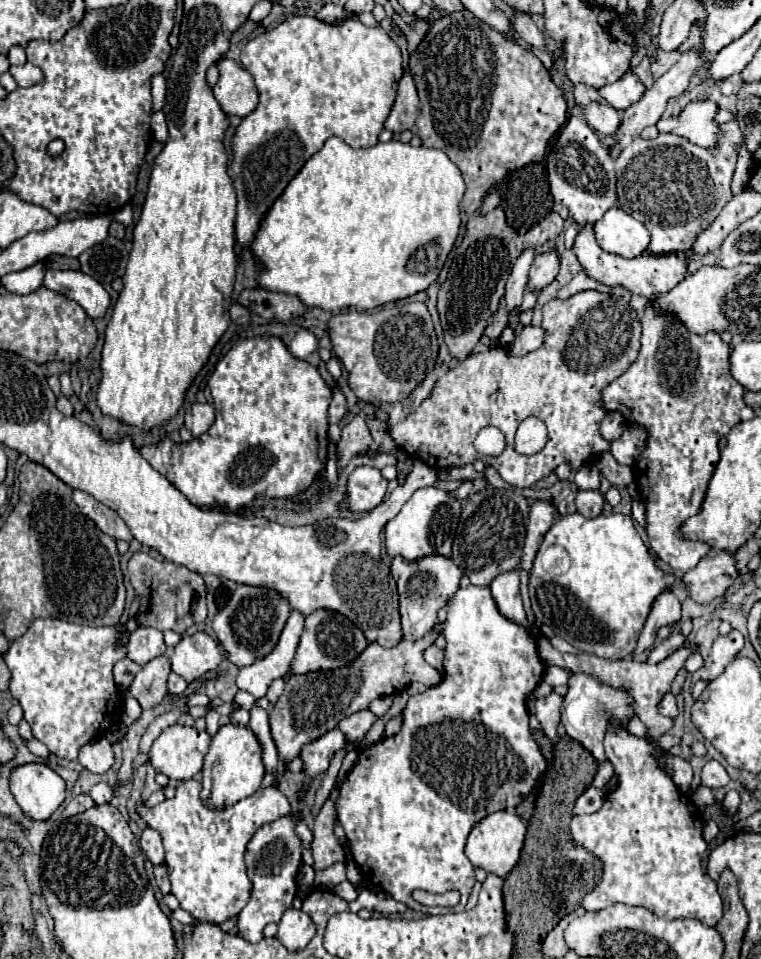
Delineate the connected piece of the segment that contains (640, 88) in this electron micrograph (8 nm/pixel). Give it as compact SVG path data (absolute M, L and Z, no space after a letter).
M630 72L626 76L622 76L620 80L616 80L614 84L602 86L598 92L608 100L608 104L612 104L616 110L626 110L628 106L636 104L642 98L642 92L646 90L646 86L640 82L640 78Z

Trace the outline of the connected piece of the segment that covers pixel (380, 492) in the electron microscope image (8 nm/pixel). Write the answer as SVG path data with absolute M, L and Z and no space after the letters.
M360 466L350 474L348 498L344 506L354 512L374 510L378 504L382 504L386 486L388 486L388 480L380 474L378 468Z

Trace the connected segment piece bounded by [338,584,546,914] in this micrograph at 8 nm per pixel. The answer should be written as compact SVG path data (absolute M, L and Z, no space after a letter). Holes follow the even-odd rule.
M474 584L456 592L448 608L444 638L446 656L442 682L422 694L410 696L402 712L402 730L358 752L358 760L338 794L338 820L362 878L422 914L464 910L476 882L474 866L464 854L472 826L496 810L514 810L546 770L546 760L532 740L526 710L526 698L540 682L540 674L544 674L536 638L498 612L486 586ZM416 888L432 894L458 890L462 898L452 908L428 908L410 896Z

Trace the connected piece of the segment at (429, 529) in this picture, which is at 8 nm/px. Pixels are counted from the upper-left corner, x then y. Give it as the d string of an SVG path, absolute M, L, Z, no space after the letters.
M436 486L416 490L412 498L402 506L402 510L384 526L384 552L390 558L402 556L402 560L406 562L414 562L420 560L422 556L432 556L432 554L450 558L460 510L462 510L460 500L450 498L448 492Z

